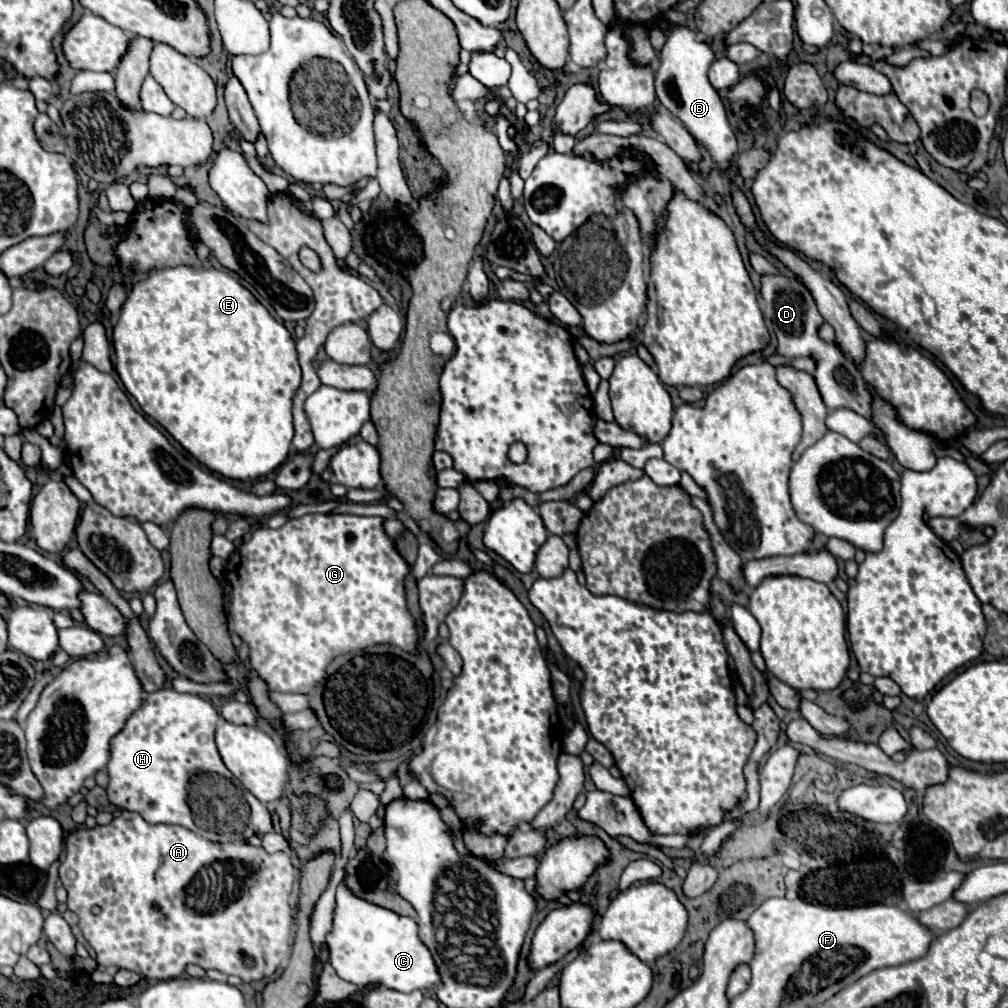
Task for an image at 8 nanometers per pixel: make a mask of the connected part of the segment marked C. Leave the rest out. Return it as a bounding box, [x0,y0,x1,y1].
[326,881,440,993]

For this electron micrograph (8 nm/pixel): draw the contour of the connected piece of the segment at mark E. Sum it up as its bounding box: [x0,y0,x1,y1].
[114,265,302,481]

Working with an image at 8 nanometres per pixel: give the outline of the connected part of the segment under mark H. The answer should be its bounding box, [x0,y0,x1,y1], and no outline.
[106,687,274,843]

